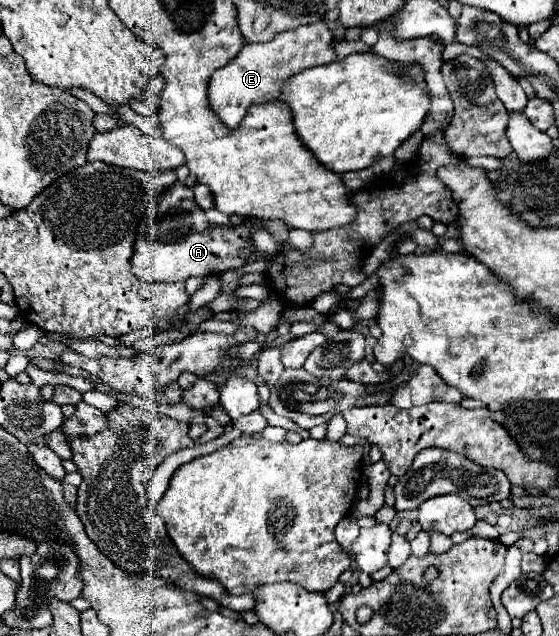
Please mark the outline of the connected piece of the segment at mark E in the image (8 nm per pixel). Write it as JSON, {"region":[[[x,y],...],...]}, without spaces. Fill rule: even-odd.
{"region":[[[317,21],[305,27],[297,27],[293,31],[279,33],[269,43],[247,43],[239,51],[239,55],[233,61],[229,61],[229,65],[221,67],[211,75],[209,105],[223,121],[223,125],[235,129],[243,121],[251,105],[279,99],[281,87],[289,77],[293,77],[295,73],[307,67],[327,65],[331,61],[335,61],[333,35],[325,21]]]}

